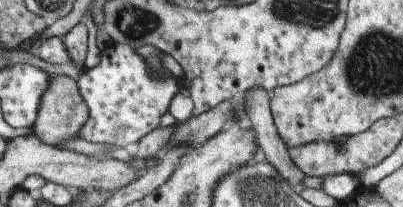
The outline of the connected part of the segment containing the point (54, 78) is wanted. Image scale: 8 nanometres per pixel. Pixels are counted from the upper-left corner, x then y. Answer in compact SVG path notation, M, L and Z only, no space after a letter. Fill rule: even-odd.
M51 75L51 84L40 100L39 112L34 128L34 135L48 145L58 145L67 139L79 135L84 123L88 119L88 108L78 91L76 80L66 75Z

